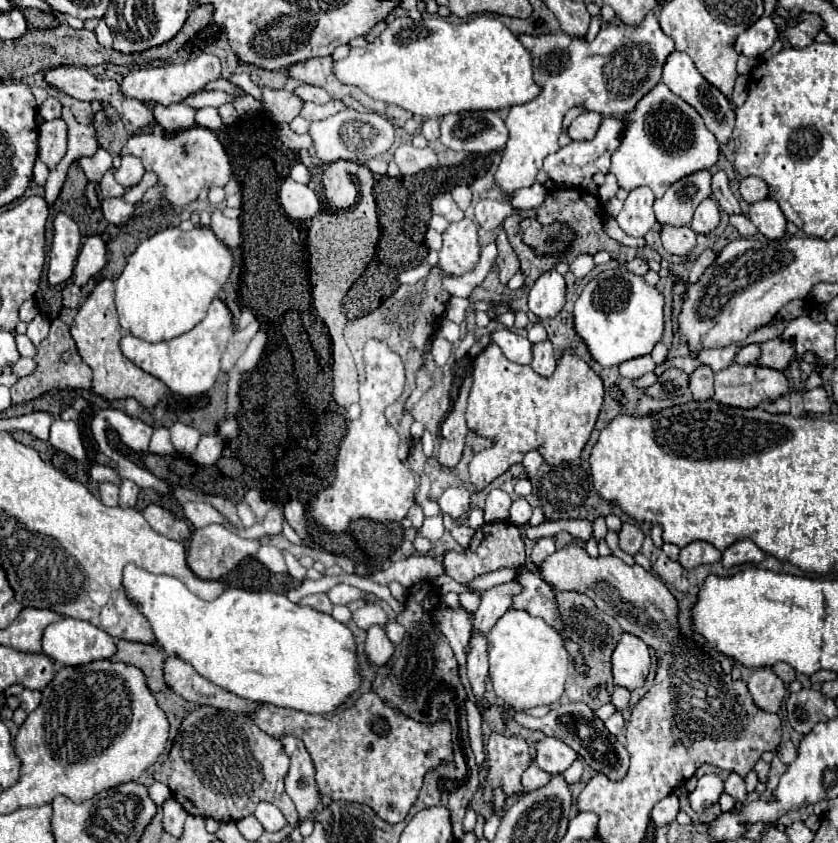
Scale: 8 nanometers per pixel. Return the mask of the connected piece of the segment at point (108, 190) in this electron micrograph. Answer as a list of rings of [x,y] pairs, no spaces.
[[[109,170],[105,176],[103,176],[103,180],[99,182],[99,186],[101,186],[101,194],[105,196],[105,198],[121,198],[123,194],[125,194],[125,186],[121,186],[115,178],[113,178],[113,170]]]

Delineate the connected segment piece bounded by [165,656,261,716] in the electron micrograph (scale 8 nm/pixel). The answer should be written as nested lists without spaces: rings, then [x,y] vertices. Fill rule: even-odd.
[[[169,656],[165,662],[165,682],[175,694],[199,706],[207,704],[207,706],[215,706],[215,708],[229,710],[233,714],[245,714],[245,716],[253,716],[253,712],[261,708],[261,702],[245,700],[225,688],[215,686],[213,682],[197,674],[193,666],[189,666],[189,662],[177,656]]]

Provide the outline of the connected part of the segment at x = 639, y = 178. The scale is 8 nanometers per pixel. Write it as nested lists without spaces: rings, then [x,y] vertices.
[[[663,82],[649,90],[649,94],[645,94],[631,112],[623,114],[623,118],[625,130],[621,132],[621,146],[613,152],[609,168],[623,190],[649,186],[655,198],[661,198],[677,180],[711,168],[719,160],[719,142],[713,132],[707,130],[701,114],[673,94]]]

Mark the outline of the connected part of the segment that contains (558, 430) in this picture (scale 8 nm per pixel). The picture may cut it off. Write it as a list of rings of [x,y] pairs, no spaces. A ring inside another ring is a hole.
[[[489,344],[473,360],[473,386],[469,394],[469,406],[467,406],[467,426],[475,430],[479,436],[495,440],[495,444],[491,450],[483,450],[473,456],[469,464],[473,486],[477,490],[485,488],[505,470],[509,470],[513,464],[521,462],[529,450],[539,450],[547,464],[577,460],[593,432],[601,404],[603,404],[603,382],[579,356],[573,356],[569,352],[563,354],[555,374],[551,378],[541,378],[531,366],[521,366],[507,360],[497,344]]]

